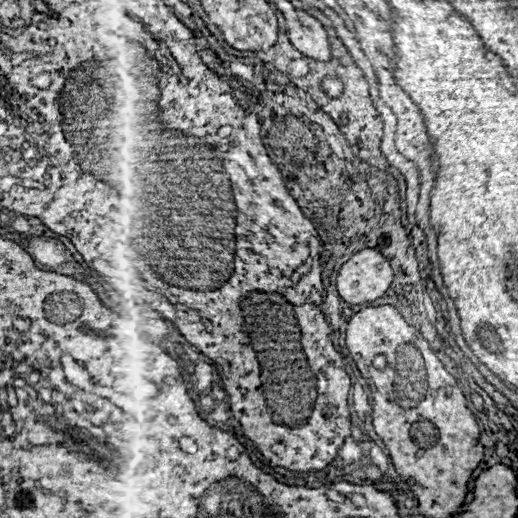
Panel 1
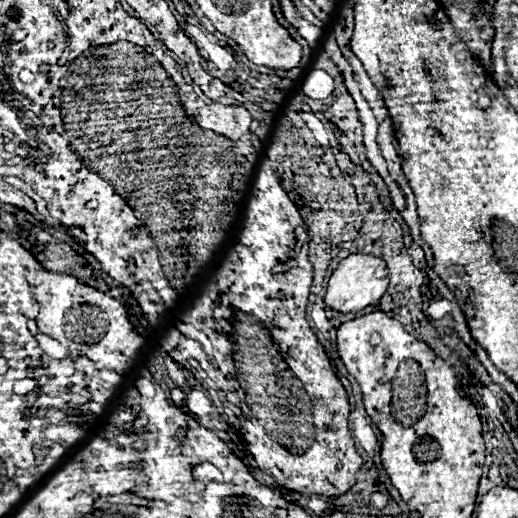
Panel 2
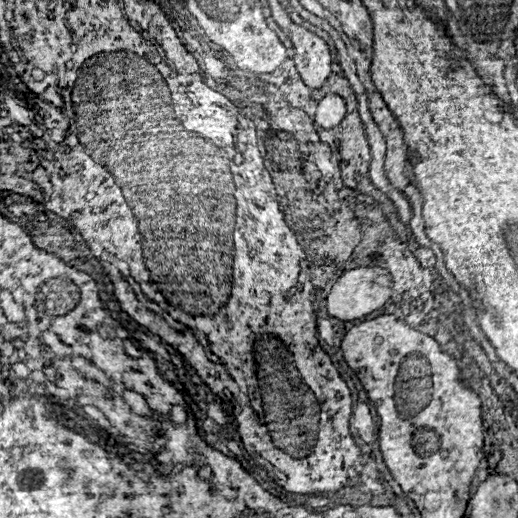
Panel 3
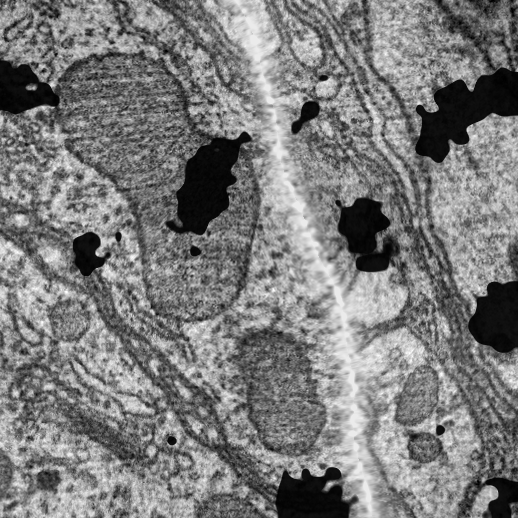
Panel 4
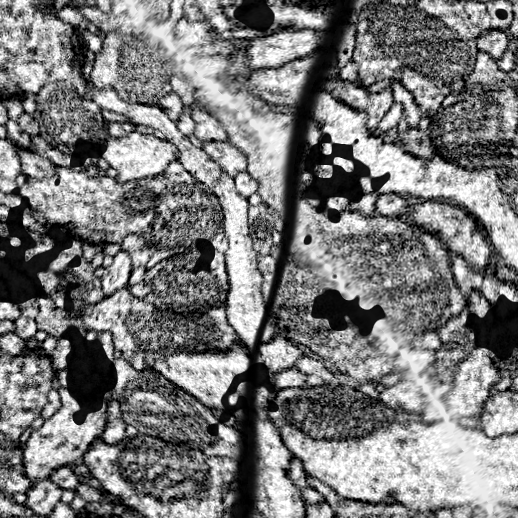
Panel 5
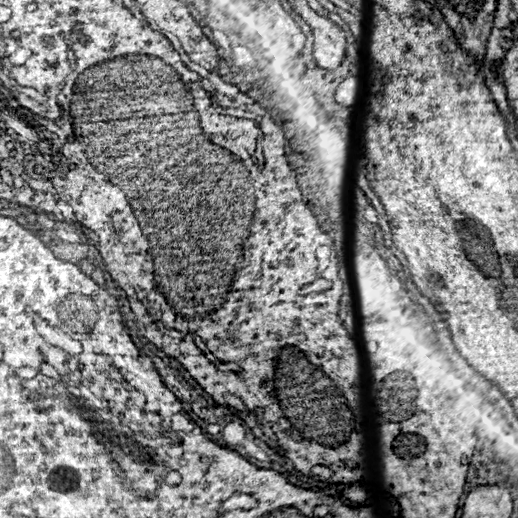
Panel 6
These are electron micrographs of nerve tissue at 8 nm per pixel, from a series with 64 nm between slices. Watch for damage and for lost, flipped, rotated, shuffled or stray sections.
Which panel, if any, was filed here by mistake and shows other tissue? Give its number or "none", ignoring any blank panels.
5

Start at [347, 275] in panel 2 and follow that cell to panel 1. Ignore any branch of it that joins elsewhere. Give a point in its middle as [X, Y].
[364, 277]

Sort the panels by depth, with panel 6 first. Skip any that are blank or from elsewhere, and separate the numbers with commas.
6, 2, 3, 4, 1

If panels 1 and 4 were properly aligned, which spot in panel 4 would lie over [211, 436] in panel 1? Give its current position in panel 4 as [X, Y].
[201, 452]

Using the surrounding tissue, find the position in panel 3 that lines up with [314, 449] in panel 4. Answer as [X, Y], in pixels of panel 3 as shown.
[320, 445]

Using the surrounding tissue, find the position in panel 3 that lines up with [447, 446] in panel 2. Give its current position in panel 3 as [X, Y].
[447, 437]

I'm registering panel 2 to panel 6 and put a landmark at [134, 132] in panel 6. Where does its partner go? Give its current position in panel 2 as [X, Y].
[119, 117]

